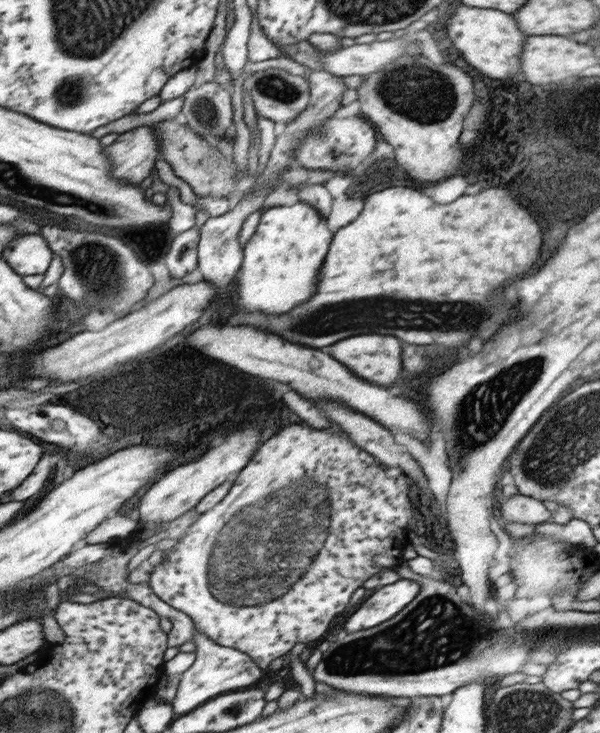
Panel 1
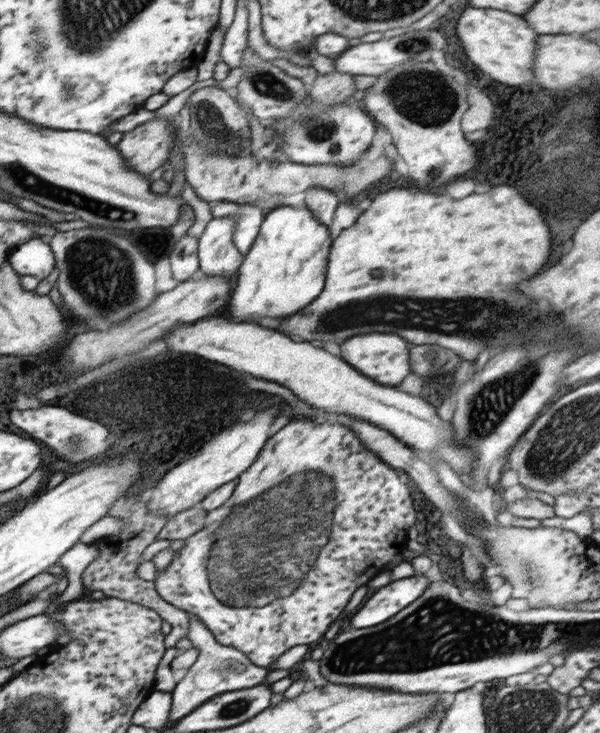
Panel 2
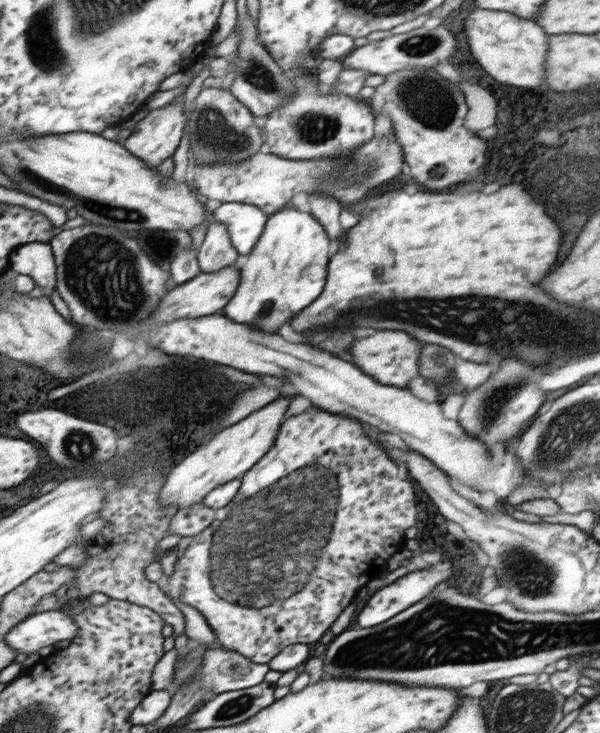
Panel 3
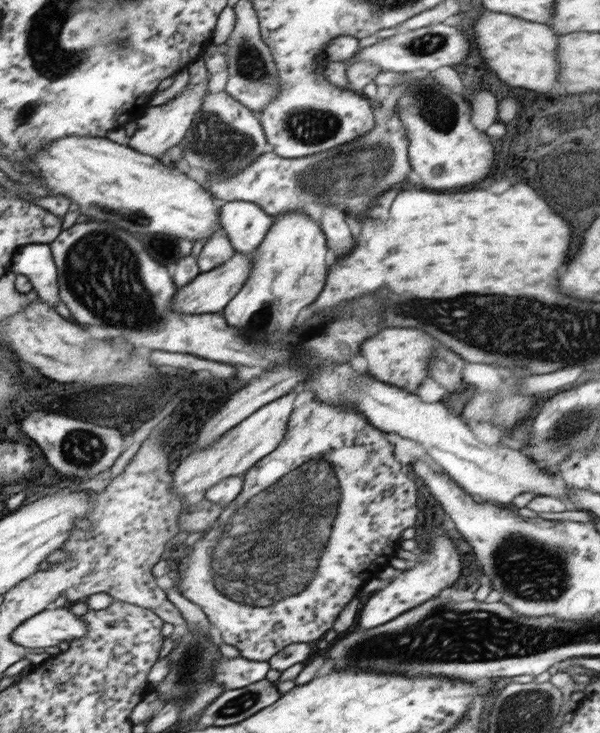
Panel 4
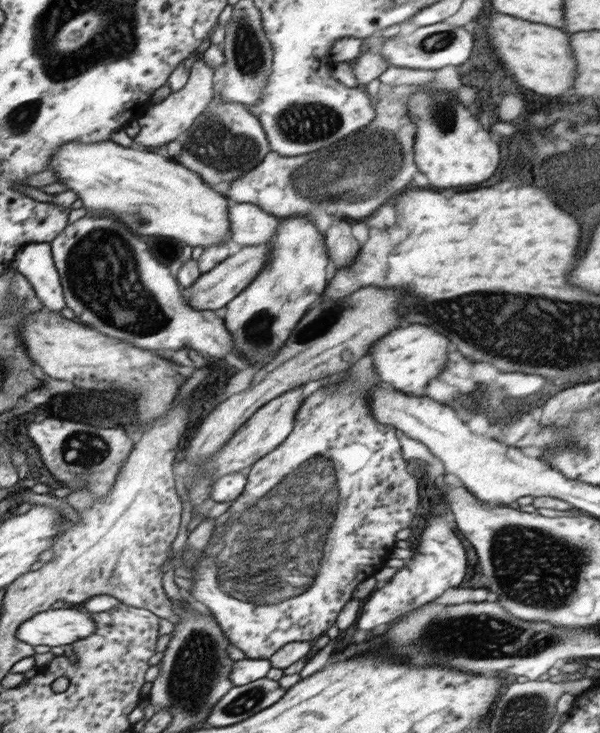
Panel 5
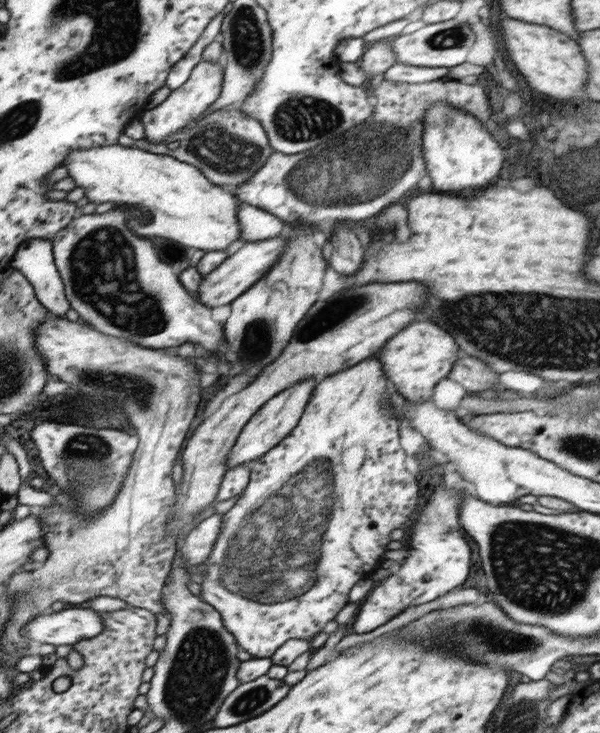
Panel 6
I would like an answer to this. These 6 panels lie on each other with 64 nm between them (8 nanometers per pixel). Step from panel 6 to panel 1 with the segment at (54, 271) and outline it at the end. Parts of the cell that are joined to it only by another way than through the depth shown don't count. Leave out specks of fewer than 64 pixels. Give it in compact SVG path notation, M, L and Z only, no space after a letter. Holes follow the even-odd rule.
M27 234L11 242L5 248L3 258L17 273L26 277L47 274L54 254L43 236Z

